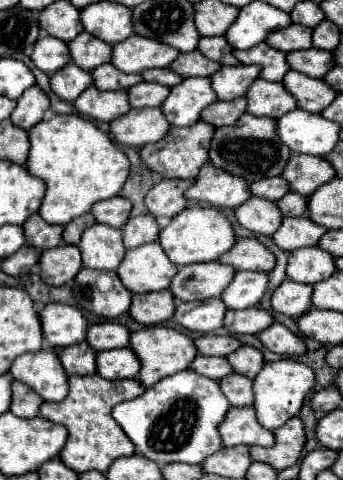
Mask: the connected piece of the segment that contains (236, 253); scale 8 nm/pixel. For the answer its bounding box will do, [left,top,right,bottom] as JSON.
[219,238,275,272]

